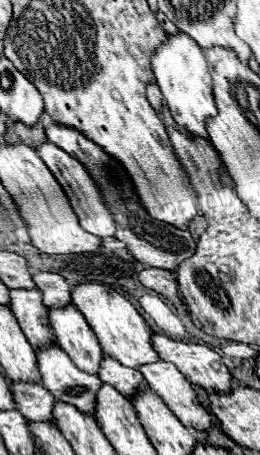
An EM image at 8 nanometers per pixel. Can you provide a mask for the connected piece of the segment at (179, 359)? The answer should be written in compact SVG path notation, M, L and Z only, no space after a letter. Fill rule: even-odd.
M163 333L151 335L151 345L163 361L173 363L193 385L209 391L229 391L231 373L209 345L181 341Z

